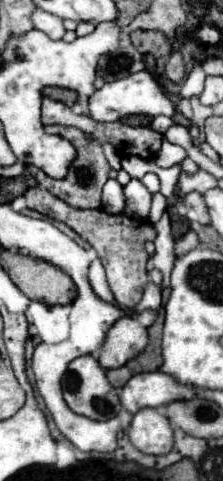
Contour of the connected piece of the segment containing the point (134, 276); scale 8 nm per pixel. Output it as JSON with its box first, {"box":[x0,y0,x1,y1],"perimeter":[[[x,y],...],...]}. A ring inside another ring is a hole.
{"box":[26,186,156,308],"perimeter":[[[34,186],[30,188],[26,194],[26,204],[30,210],[36,210],[40,214],[46,214],[58,222],[64,222],[66,226],[70,226],[74,232],[78,232],[96,252],[98,258],[102,260],[102,266],[106,270],[106,278],[110,284],[110,290],[116,298],[116,302],[124,308],[134,308],[140,300],[142,300],[142,292],[146,288],[146,262],[148,262],[148,254],[144,250],[144,244],[148,240],[156,238],[156,230],[148,220],[132,220],[124,214],[118,216],[110,216],[102,210],[80,210],[80,208],[72,208],[66,202],[58,200],[56,196],[52,196],[48,190]]]}

